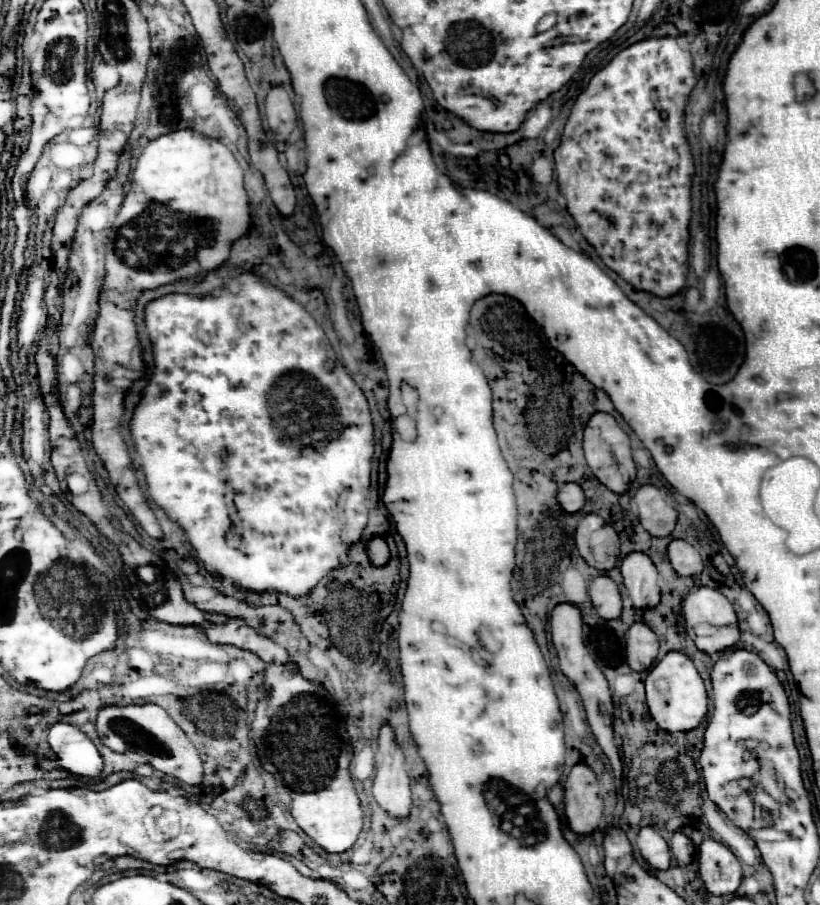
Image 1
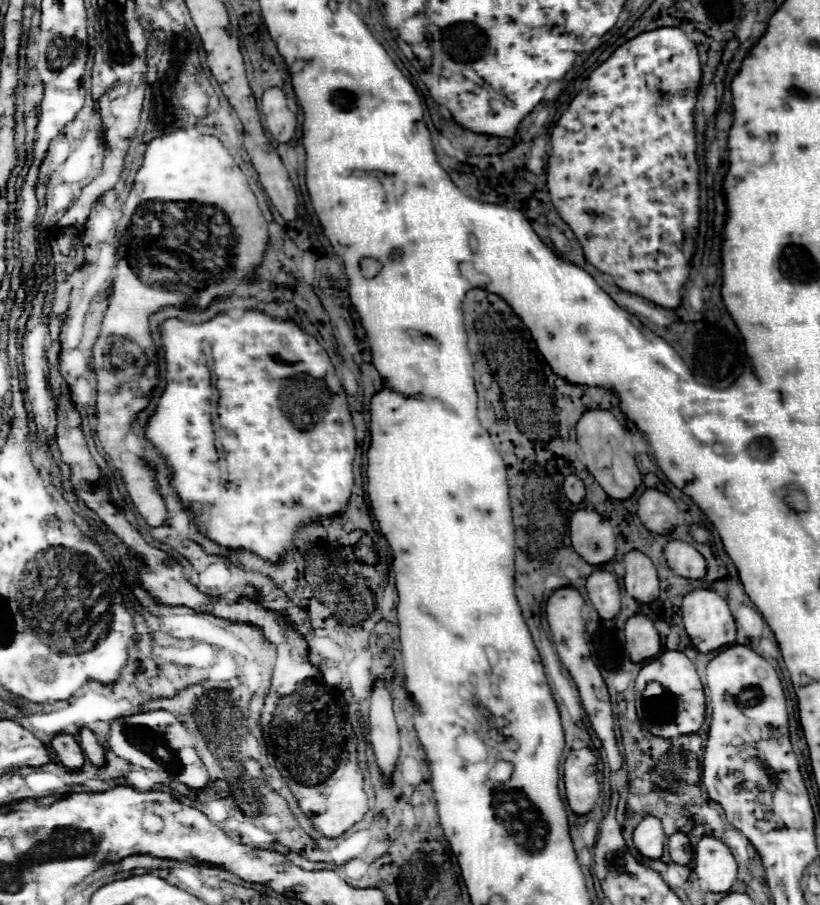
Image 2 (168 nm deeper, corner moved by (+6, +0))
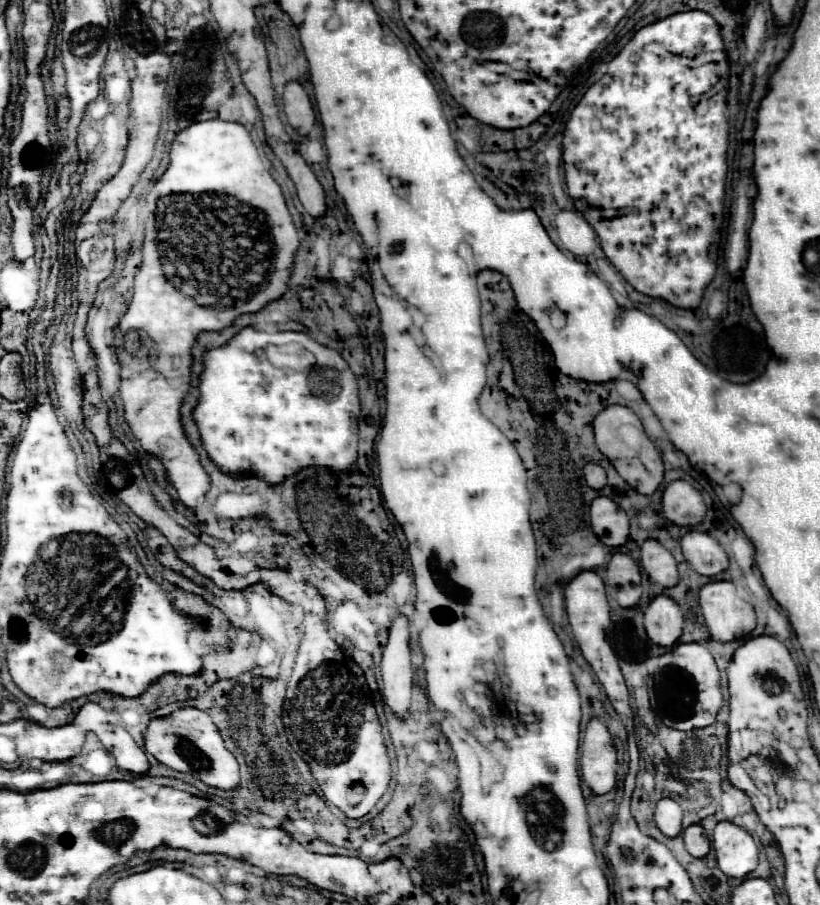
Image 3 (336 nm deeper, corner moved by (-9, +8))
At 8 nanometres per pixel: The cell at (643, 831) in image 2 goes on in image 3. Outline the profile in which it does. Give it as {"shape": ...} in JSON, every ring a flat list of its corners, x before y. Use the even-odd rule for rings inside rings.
{"shape":[[661,799,655,809,655,823,667,837,677,837,681,833,683,811,675,799]]}

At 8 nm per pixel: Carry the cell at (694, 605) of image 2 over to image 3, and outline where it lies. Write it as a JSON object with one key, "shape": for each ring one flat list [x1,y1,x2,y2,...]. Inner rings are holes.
{"shape":[[731,581,707,583,699,593,699,603,709,633,717,641,735,641,755,629,755,611,737,595]]}

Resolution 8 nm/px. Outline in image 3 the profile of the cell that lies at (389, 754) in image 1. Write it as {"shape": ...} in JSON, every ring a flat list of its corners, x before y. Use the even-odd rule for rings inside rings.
{"shape":[[399,613,389,629,389,641,381,661,383,699,391,711,403,717,411,703,411,651,409,651,409,621]]}

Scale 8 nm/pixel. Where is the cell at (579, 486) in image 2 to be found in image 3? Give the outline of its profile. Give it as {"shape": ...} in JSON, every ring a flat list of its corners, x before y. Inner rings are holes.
{"shape":[[587,463,585,465,585,481,589,487,593,489,603,489,605,483,607,483,607,475,605,475,605,469,597,463]]}

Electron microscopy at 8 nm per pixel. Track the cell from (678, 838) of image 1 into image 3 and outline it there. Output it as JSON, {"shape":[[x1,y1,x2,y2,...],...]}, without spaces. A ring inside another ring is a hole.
{"shape":[[691,825,683,831,685,847,693,857,705,857,711,849,711,841,705,837,705,829,701,825]]}

